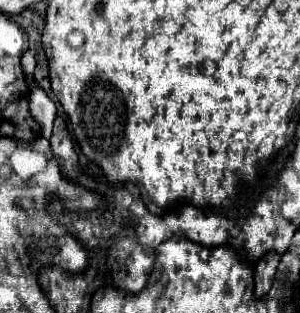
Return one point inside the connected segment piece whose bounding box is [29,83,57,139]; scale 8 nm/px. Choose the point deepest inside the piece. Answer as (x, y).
(42, 108)

